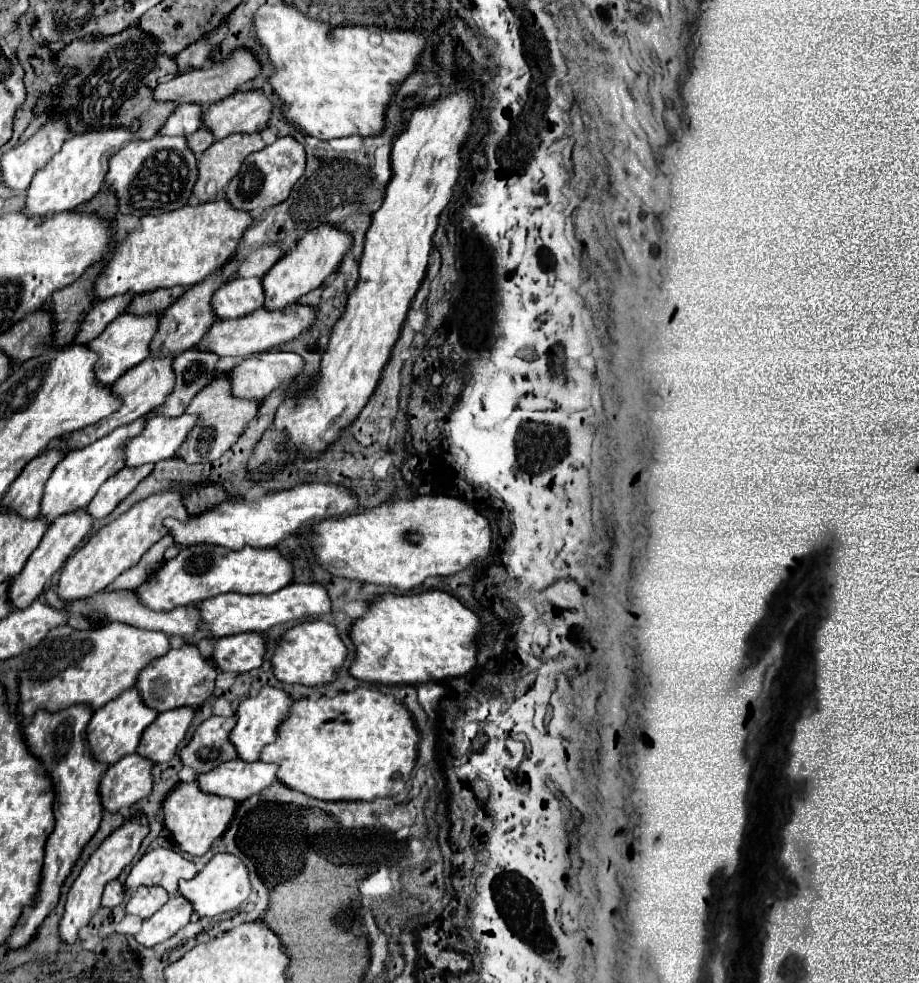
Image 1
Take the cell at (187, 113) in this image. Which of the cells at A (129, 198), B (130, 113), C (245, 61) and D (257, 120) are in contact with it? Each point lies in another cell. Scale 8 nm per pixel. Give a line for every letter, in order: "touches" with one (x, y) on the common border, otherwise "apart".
A: touches (173, 135)
B: touches (168, 118)
C: touches (191, 102)
D: touches (202, 115)

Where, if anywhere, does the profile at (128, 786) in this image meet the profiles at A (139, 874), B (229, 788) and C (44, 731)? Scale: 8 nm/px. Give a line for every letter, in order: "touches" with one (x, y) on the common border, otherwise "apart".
A: apart
B: apart
C: touches (98, 788)

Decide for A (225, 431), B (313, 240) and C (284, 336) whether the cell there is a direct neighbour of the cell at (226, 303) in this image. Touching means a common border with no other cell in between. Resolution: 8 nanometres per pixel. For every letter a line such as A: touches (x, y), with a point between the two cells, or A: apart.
A: apart
B: touches (264, 292)
C: touches (241, 315)

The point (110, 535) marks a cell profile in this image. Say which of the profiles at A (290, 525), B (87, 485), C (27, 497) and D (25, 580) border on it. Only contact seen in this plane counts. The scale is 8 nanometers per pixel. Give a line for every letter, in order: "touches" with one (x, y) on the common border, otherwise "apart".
A: touches (174, 519)
B: apart
C: apart
D: touches (72, 554)

